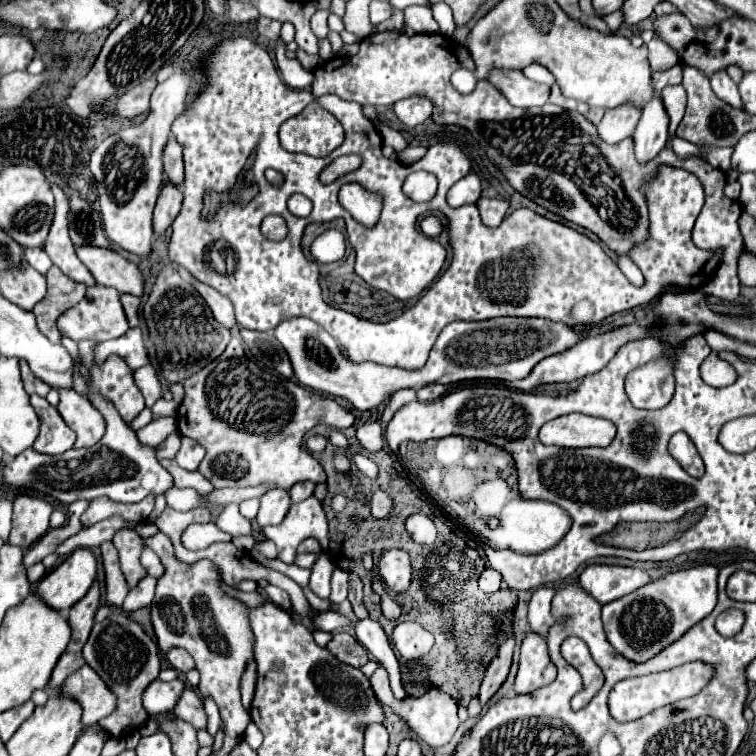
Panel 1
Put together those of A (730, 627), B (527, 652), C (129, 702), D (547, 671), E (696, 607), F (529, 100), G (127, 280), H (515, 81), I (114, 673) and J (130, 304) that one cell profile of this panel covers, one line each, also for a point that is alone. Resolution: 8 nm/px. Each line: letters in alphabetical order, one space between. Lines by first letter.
A
B D
C I
E
F H
G
J

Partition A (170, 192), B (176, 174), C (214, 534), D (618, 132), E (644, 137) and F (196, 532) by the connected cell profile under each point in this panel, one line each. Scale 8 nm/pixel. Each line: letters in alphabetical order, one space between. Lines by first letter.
A
B
C F
D
E

